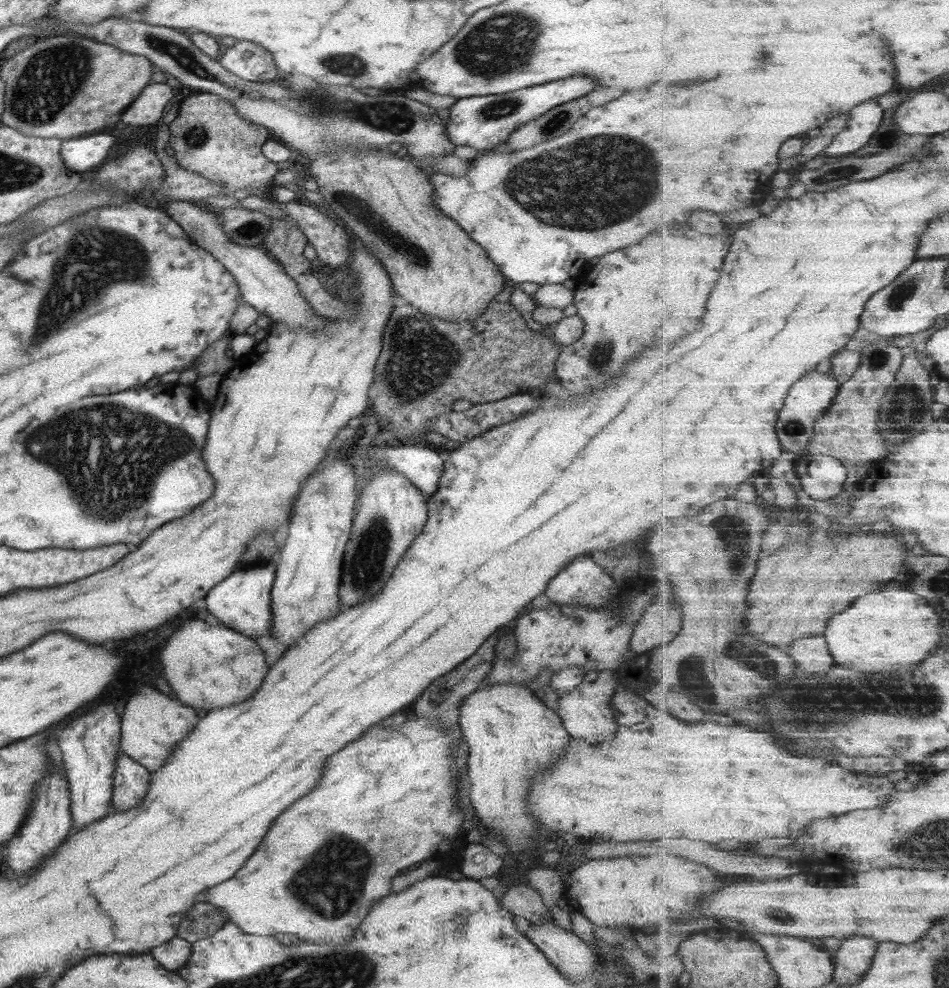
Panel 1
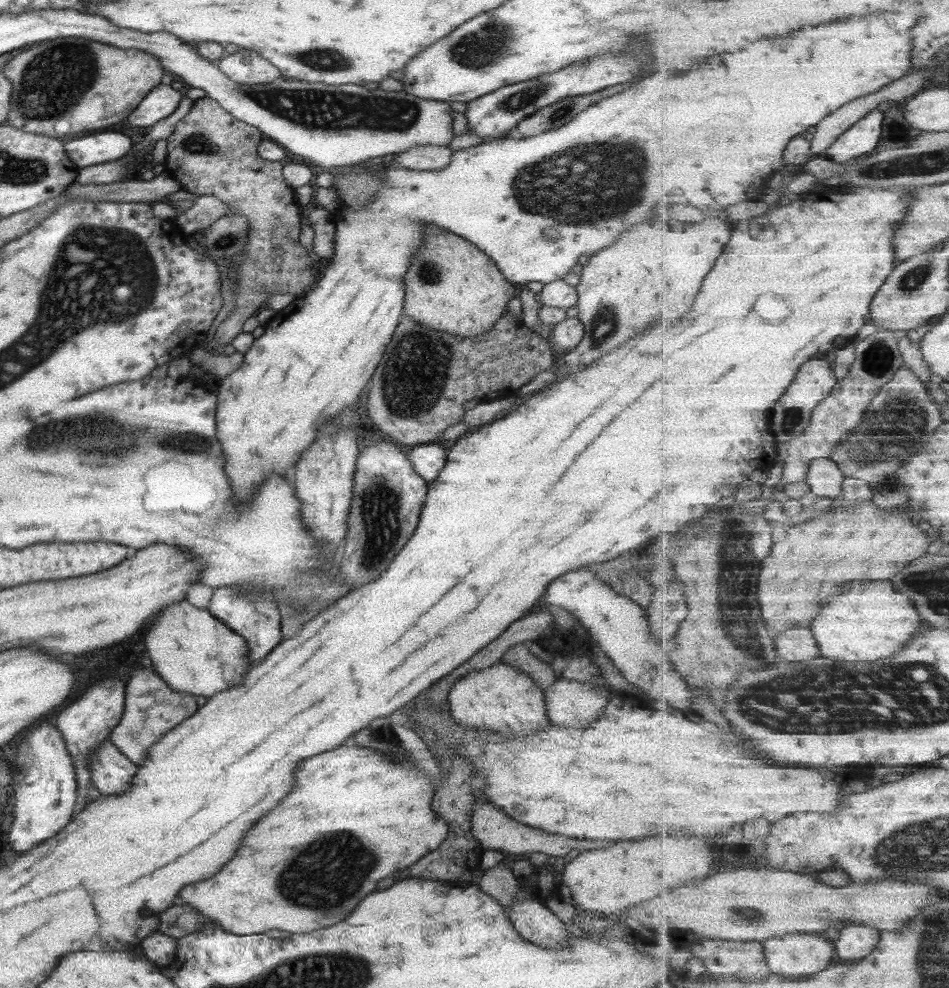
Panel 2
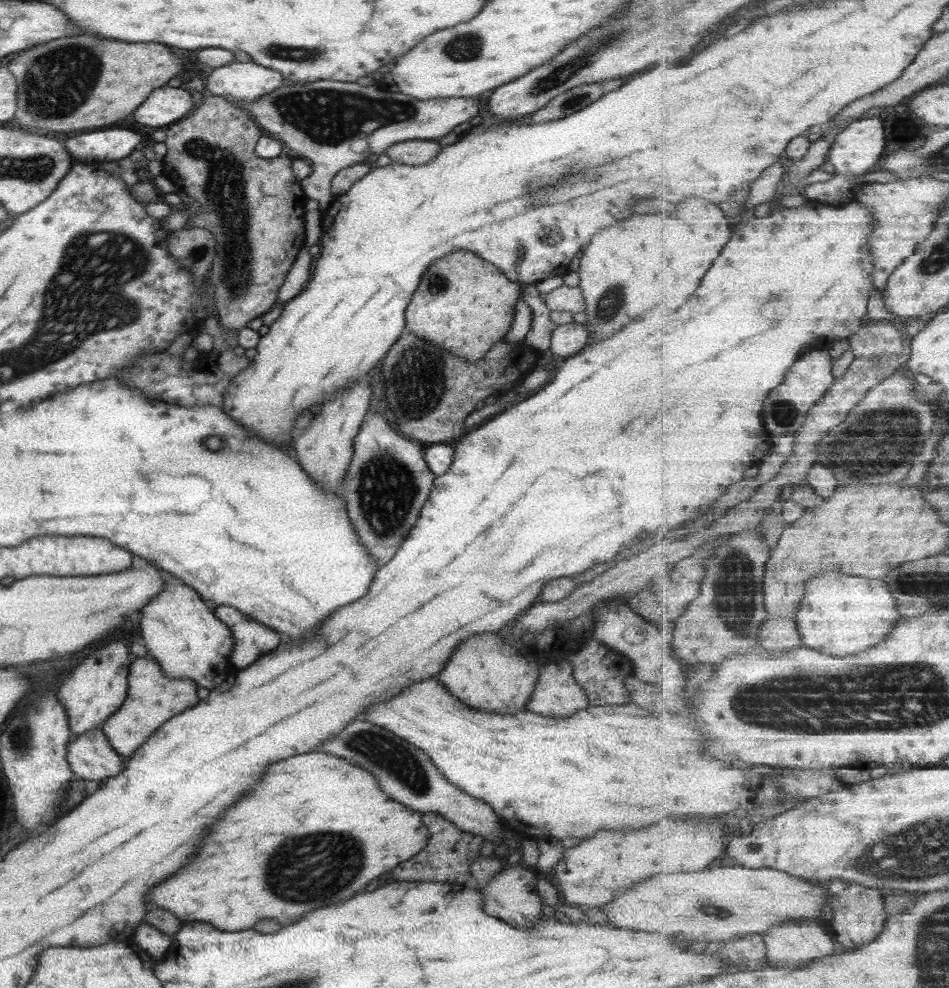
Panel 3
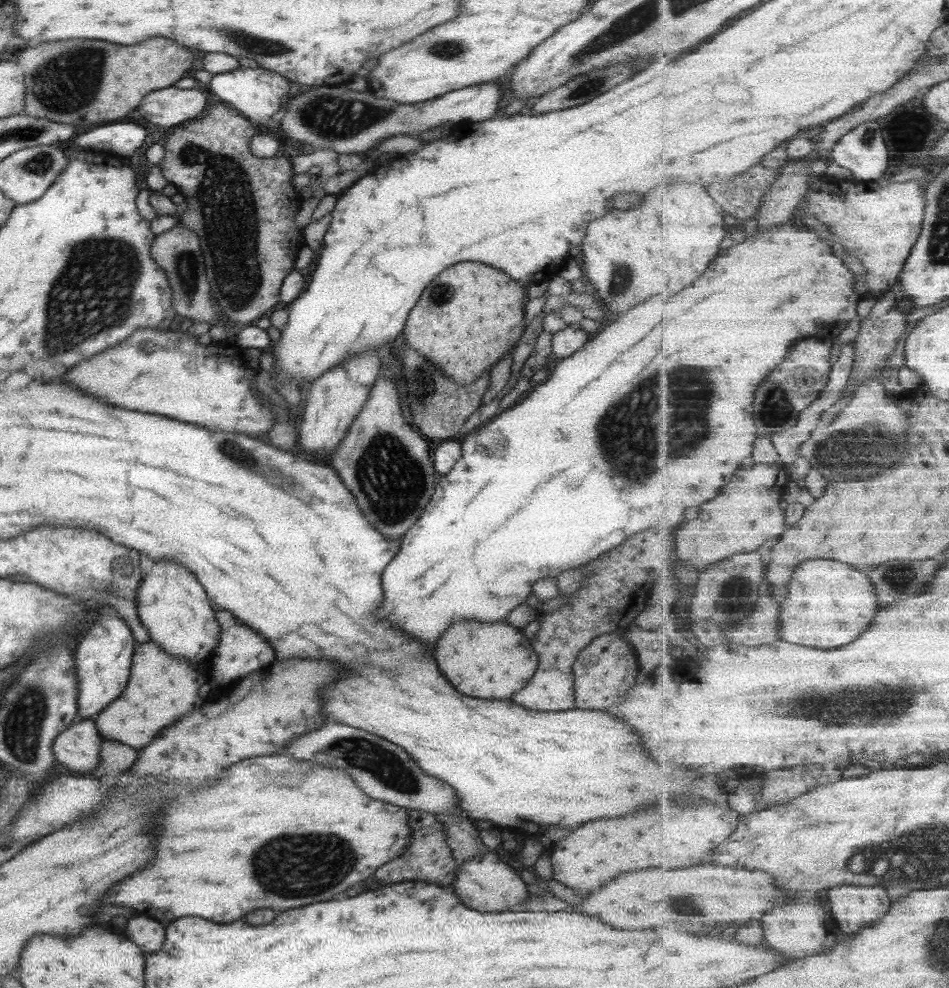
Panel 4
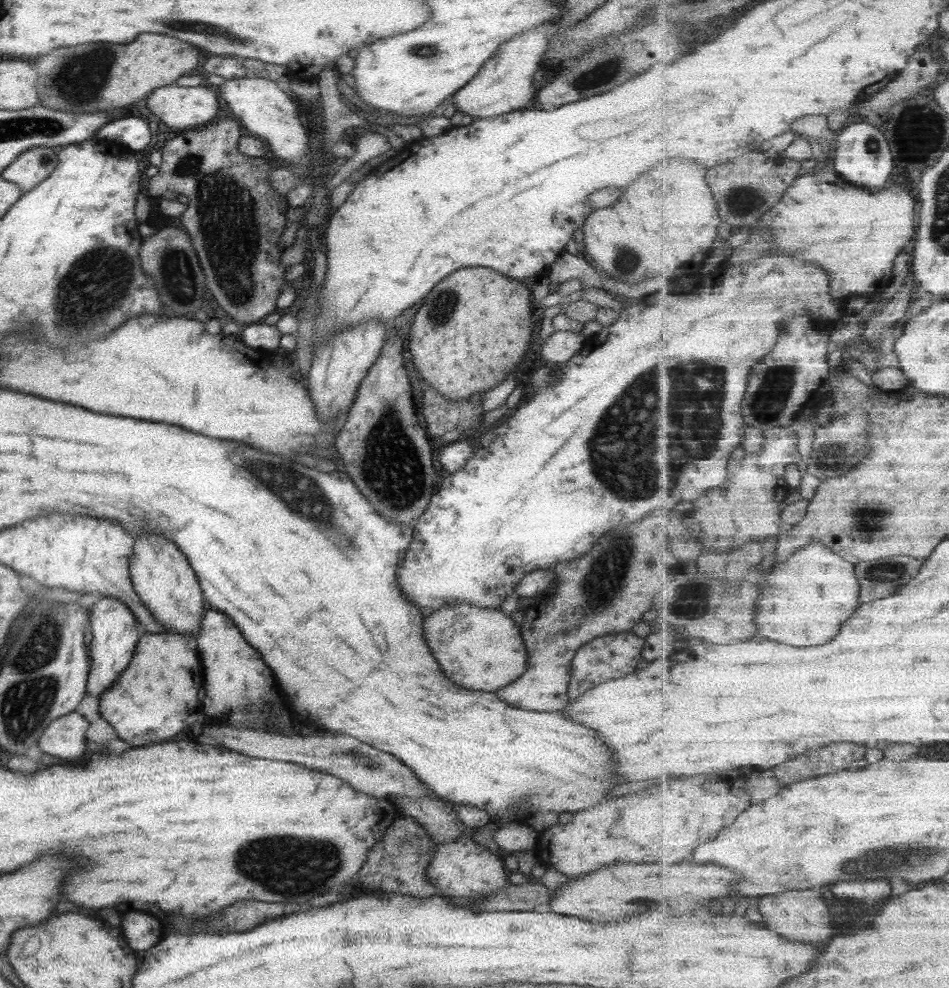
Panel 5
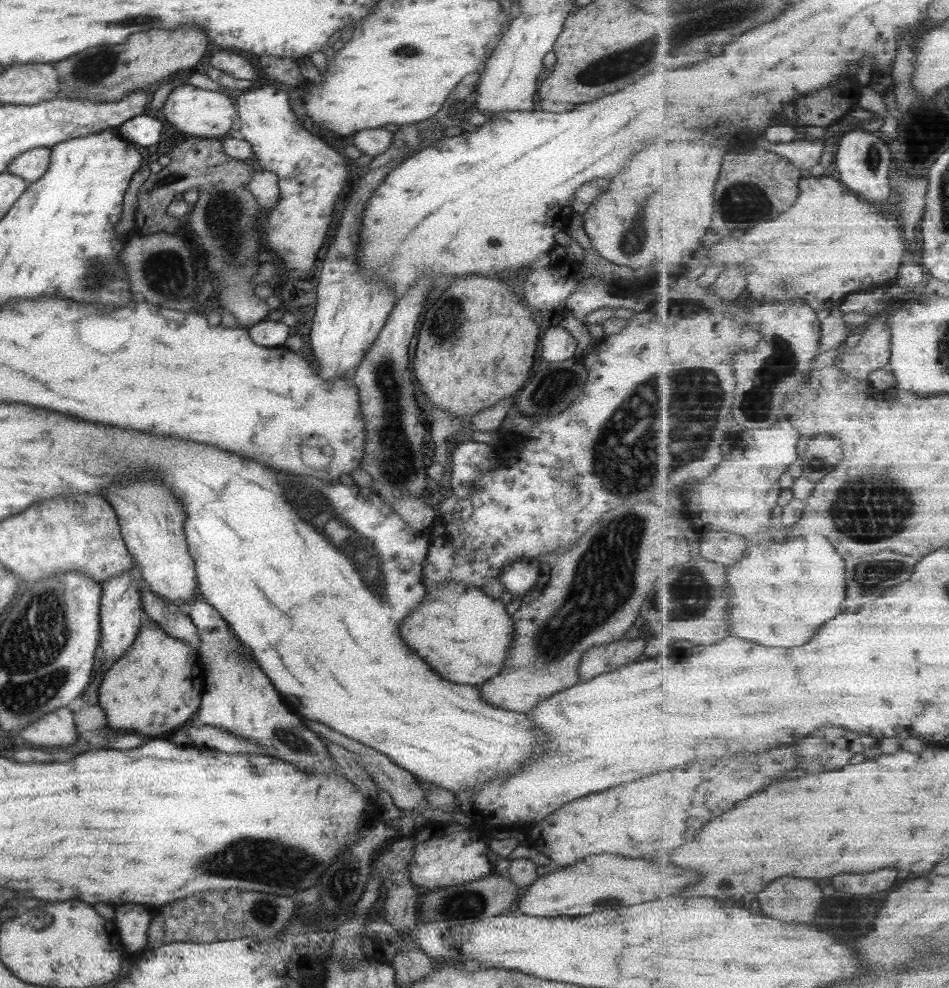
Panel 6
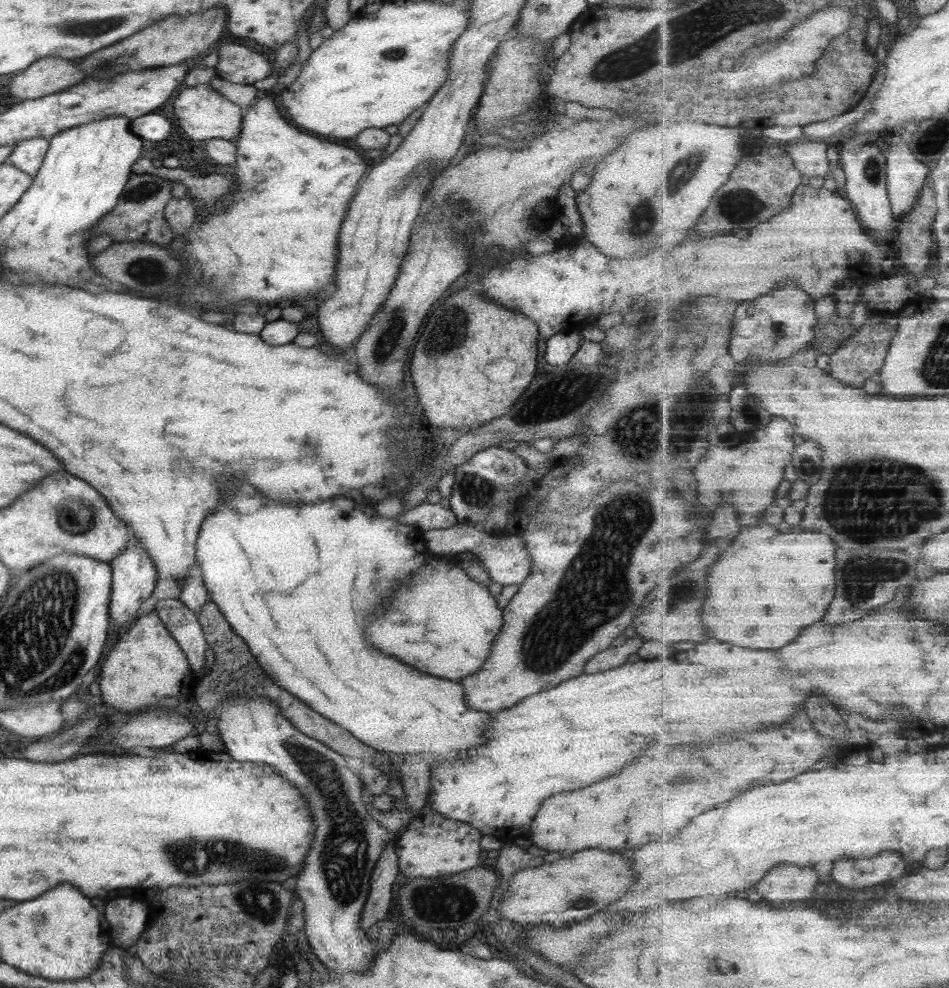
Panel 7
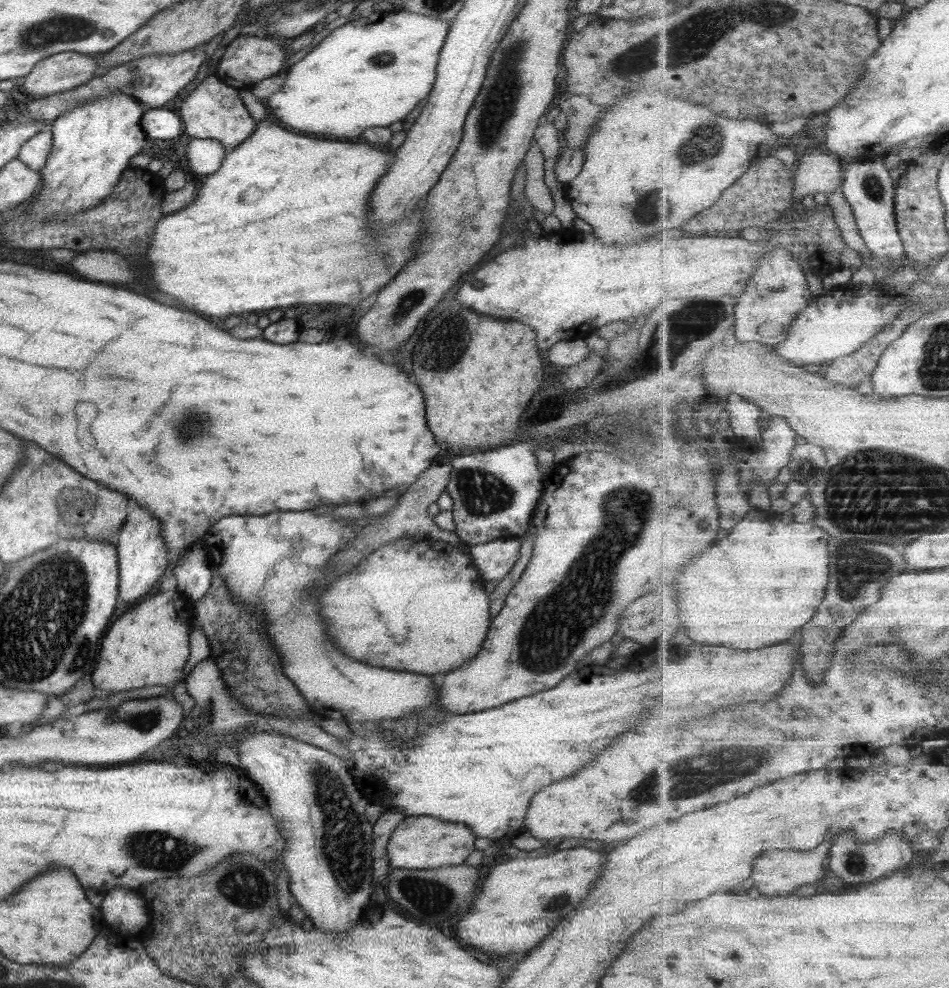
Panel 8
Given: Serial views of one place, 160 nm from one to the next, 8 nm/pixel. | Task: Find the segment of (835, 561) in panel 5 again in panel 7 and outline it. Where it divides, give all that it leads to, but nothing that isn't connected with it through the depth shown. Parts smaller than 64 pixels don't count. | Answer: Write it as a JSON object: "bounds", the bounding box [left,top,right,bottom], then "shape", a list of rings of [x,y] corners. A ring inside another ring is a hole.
{"bounds":[703,524,835,648],"shape":[[[767,524],[743,527],[735,544],[723,552],[709,576],[709,600],[703,610],[703,620],[709,636],[723,642],[733,642],[745,648],[783,648],[791,644],[803,628],[825,618],[825,612],[835,598],[835,542],[819,532],[783,534]]]}

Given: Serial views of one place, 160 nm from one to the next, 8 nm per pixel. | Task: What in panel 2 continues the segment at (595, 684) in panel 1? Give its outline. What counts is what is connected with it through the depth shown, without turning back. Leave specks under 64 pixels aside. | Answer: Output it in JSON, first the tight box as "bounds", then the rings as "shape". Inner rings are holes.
{"bounds":[543,678,608,730],"shape":[[[559,678],[543,690],[547,718],[555,726],[581,730],[602,715],[608,693],[603,685]]]}

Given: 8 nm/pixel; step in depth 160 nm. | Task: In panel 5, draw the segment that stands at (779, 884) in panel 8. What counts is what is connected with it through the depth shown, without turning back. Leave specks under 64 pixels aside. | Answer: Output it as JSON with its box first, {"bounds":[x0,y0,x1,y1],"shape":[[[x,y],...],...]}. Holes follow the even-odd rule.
{"bounds":[758,890,833,944],"shape":[[[805,890],[805,892],[782,892],[781,894],[769,894],[759,898],[758,910],[768,930],[783,934],[783,938],[789,938],[793,942],[805,942],[805,944],[817,944],[823,940],[829,940],[833,936],[831,926],[831,914],[827,908],[827,902],[819,890]]]}

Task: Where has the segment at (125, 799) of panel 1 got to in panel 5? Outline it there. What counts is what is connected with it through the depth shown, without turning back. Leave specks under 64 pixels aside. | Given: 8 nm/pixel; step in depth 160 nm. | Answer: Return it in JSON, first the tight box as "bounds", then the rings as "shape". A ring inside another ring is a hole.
{"bounds":[37,711,89,760],"shape":[[[75,711],[52,720],[38,738],[37,746],[47,758],[77,760],[85,750],[85,730],[89,723]]]}

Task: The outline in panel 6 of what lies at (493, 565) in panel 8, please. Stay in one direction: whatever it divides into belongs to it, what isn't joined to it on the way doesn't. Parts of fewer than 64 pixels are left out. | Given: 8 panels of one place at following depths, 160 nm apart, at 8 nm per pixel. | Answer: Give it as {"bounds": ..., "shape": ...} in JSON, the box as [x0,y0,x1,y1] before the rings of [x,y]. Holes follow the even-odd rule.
{"bounds":[497,558,539,596],"shape":[[[518,558],[500,572],[497,580],[511,595],[522,596],[536,586],[539,569],[537,558]]]}

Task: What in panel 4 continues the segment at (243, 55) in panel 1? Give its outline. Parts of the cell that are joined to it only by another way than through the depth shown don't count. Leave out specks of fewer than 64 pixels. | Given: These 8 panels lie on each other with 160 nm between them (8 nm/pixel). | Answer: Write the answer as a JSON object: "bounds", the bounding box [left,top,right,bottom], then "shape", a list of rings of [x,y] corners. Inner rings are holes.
{"bounds":[209,68,289,126],"shape":[[[237,68],[223,74],[215,74],[209,82],[209,90],[220,98],[221,102],[238,110],[239,114],[249,119],[255,126],[259,126],[260,120],[271,118],[272,114],[277,114],[289,84],[287,80],[263,68]]]}

